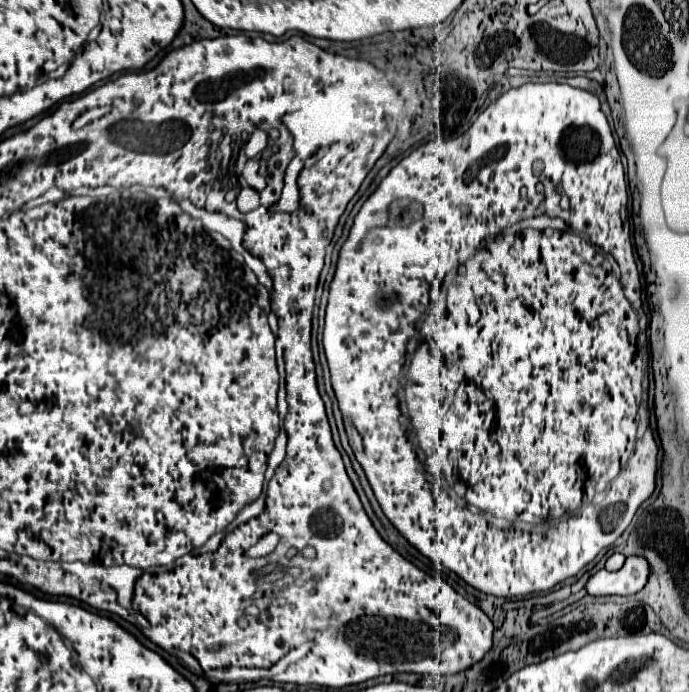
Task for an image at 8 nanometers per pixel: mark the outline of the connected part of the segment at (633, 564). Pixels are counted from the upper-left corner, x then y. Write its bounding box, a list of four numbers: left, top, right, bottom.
[586,557,648,597]

